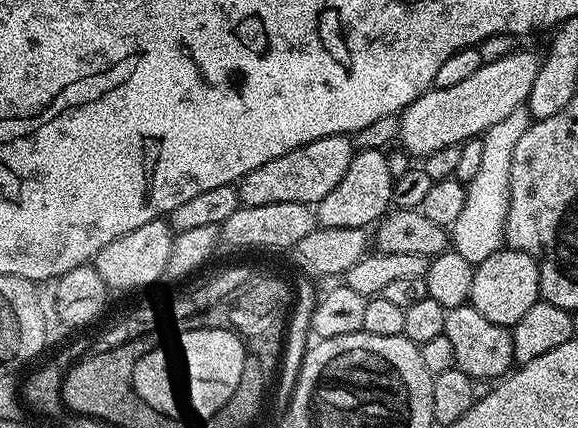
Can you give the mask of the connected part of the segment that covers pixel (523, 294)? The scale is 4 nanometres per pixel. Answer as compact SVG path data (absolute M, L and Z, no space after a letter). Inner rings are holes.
M510 247L490 254L486 262L475 265L474 286L470 286L470 294L472 307L478 310L478 314L490 318L490 322L505 326L517 324L522 314L541 299L540 271L536 260L530 254Z

